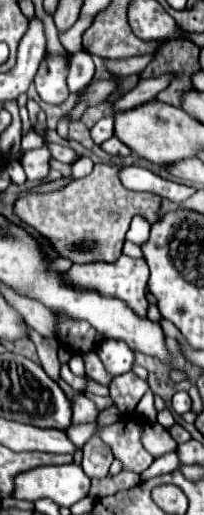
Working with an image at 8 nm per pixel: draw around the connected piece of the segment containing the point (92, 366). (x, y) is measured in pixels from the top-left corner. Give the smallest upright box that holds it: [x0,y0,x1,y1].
[83,352,113,386]

